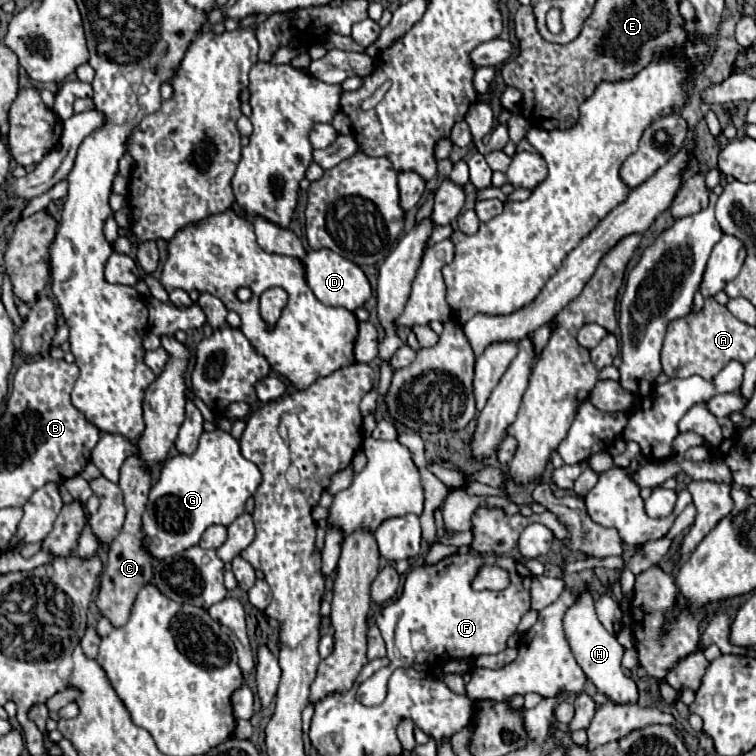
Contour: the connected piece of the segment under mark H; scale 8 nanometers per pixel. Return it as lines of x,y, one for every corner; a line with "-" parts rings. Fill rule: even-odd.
588,585
576,597
576,601
568,607
568,611
564,615
564,633
566,633
568,645
578,661
578,665
582,667
586,677
596,685
596,689
600,693
604,693
616,705
626,705
626,703
638,701
636,683
622,671
622,665
620,665
624,647
598,621
596,611
594,611
594,593
588,589

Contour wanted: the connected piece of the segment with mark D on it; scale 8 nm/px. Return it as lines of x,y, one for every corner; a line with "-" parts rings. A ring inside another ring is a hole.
320,249
320,251
308,251
304,257
304,269
306,269
306,281
310,285
310,289
314,291
314,295
324,303
324,305
332,305
332,307
344,307
348,311
356,311
358,307
362,307
370,295
372,295
372,287
364,275
364,271
340,257
338,253
330,251
330,249

